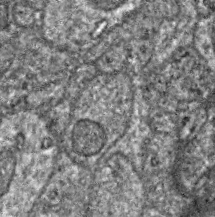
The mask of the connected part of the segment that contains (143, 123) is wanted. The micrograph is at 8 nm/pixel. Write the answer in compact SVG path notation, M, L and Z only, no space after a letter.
M135 82L130 118L123 135L100 157L97 166L103 166L114 154L122 154L142 175L145 159L145 145L154 132L150 124L151 106L144 92Z

